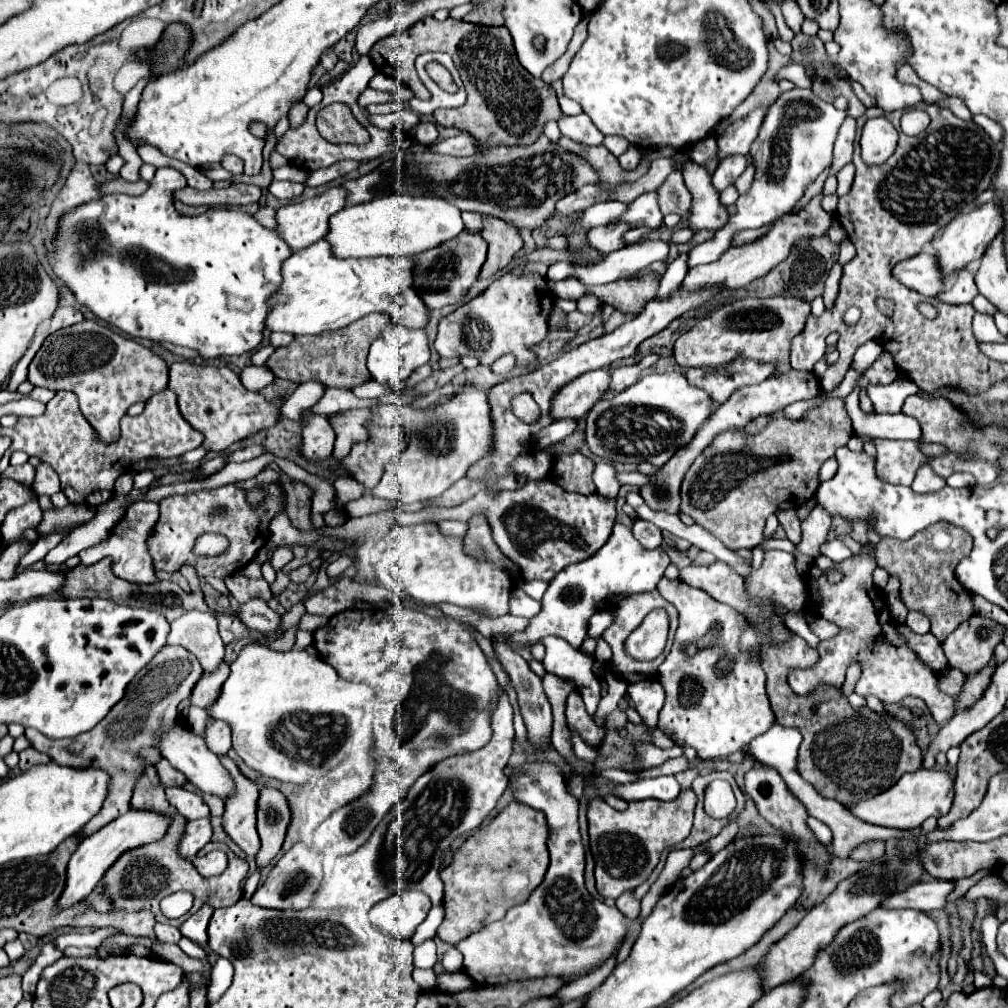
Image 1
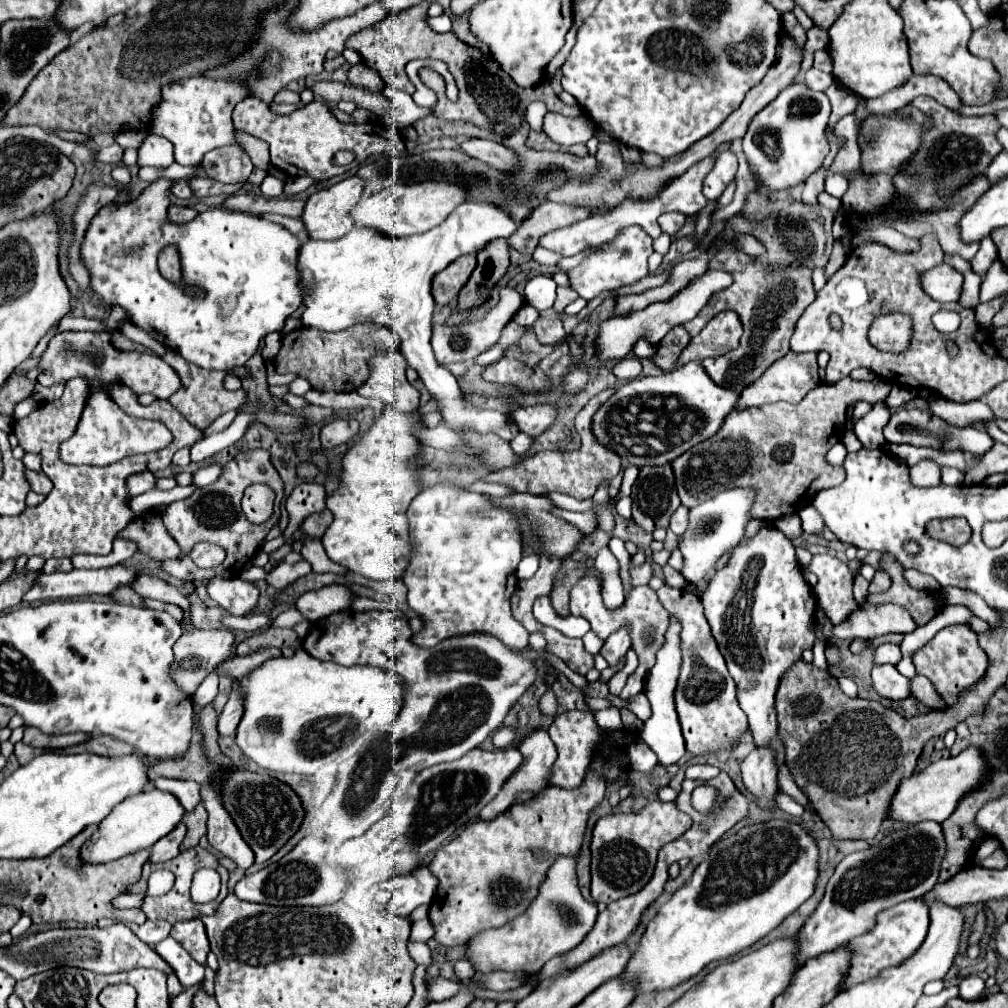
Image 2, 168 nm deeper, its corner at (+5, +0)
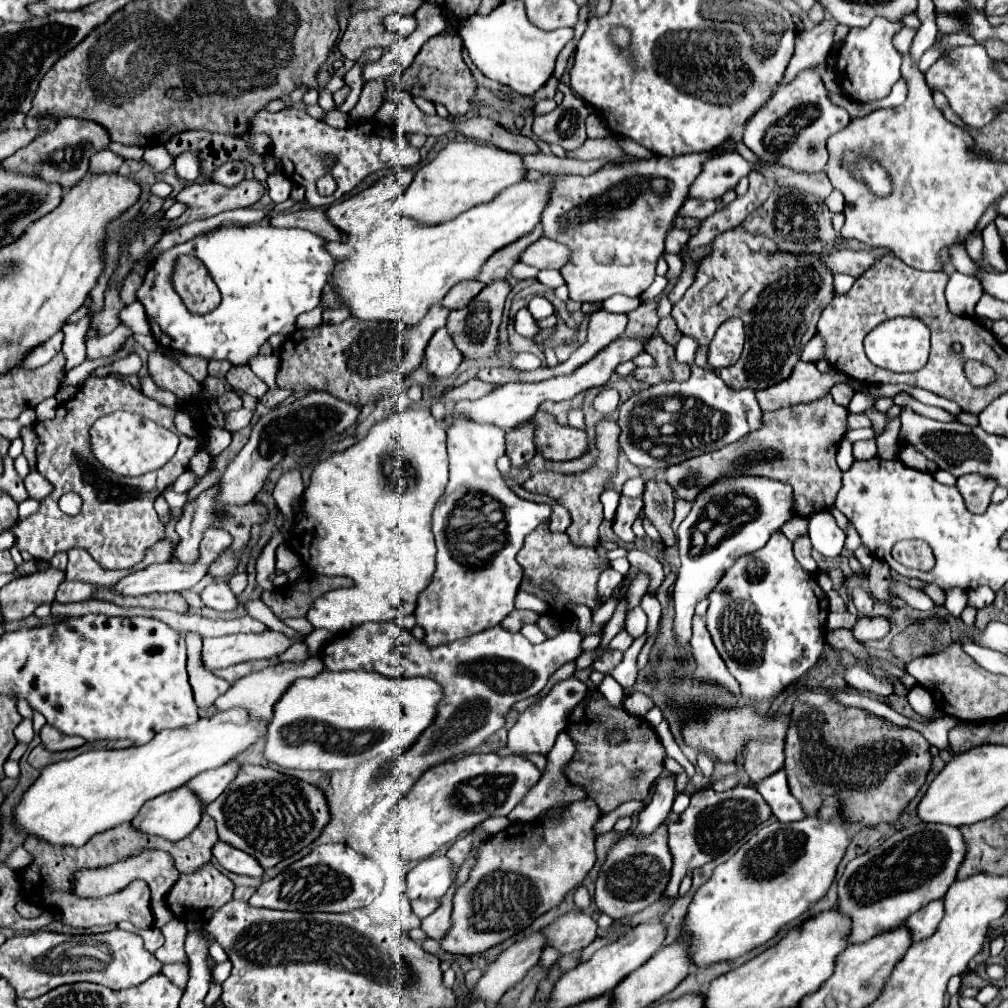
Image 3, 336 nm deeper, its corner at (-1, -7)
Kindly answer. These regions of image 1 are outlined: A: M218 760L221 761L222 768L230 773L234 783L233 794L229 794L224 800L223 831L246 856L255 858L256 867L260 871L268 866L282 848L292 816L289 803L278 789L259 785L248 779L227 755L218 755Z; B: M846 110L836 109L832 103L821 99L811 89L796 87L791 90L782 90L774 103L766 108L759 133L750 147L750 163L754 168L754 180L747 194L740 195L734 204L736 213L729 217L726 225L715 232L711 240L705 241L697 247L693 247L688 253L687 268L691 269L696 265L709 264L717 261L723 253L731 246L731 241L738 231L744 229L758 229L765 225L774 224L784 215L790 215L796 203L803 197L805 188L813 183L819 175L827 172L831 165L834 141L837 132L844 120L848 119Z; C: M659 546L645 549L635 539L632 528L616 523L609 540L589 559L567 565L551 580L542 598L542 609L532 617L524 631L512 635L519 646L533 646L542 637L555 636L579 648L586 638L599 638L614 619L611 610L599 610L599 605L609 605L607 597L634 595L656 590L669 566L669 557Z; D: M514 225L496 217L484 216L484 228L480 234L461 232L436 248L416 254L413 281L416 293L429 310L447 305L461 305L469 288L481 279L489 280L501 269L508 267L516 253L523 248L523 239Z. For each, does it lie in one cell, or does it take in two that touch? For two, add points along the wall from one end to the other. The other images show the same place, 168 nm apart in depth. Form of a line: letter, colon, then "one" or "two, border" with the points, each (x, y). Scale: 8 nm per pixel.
A: two, border (261, 785), (257, 792), (255, 814), (255, 827), (260, 846), (255, 858)
B: one
C: two, border (599, 610), (586, 623), (587, 637)
D: two, border (480, 233), (487, 249), (485, 260), (478, 272), (478, 279)

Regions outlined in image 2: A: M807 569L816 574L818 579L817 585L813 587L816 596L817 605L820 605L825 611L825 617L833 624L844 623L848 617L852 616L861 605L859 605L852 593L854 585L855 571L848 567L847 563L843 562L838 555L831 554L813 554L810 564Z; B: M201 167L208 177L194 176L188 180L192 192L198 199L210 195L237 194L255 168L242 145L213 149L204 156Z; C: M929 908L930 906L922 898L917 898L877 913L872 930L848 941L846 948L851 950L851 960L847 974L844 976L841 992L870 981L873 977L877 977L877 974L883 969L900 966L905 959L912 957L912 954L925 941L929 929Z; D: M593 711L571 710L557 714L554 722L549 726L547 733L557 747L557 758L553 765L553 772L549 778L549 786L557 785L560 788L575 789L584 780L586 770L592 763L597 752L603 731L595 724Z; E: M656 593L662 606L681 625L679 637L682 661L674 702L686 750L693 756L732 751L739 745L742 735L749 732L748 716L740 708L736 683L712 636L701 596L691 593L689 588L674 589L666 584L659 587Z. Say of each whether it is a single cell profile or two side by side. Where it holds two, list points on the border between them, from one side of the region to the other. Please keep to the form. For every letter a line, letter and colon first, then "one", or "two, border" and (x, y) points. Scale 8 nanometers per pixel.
A: one
B: two, border (208, 177), (210, 176), (226, 183), (242, 184)
C: one
D: one
E: one

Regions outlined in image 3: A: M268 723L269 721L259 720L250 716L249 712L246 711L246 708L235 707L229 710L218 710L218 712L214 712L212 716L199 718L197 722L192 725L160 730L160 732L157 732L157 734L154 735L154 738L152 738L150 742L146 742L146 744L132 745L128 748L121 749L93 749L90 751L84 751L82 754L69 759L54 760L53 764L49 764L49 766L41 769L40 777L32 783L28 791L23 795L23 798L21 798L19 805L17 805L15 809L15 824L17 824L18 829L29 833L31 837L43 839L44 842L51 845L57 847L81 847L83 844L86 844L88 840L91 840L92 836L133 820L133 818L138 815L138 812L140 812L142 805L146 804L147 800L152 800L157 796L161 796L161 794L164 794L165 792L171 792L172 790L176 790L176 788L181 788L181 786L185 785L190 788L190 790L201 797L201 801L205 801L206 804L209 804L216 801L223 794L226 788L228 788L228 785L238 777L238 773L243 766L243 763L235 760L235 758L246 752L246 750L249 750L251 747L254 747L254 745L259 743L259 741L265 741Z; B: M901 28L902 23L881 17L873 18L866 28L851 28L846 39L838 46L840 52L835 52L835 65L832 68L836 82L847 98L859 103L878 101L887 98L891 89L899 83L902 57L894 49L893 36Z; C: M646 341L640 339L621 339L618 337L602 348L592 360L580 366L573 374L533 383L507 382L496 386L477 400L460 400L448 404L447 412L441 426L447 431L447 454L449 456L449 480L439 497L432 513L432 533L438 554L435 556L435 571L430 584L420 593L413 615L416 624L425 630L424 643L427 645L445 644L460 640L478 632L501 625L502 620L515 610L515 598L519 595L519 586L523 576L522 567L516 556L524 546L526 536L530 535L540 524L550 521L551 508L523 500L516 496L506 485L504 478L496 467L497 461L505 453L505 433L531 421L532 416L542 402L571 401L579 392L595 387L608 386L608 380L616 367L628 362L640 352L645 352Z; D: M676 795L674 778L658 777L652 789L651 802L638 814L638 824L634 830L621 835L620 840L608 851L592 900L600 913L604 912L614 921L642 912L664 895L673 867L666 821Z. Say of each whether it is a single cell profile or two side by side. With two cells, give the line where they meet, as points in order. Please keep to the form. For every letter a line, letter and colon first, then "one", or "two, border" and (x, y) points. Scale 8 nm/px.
A: two, border (234, 760), (232, 759), (227, 763), (202, 771), (184, 784)
B: one
C: two, border (446, 430), (457, 418), (465, 418), (477, 423), (493, 423), (505, 432)
D: two, border (665, 823), (662, 823), (643, 838), (628, 833)

